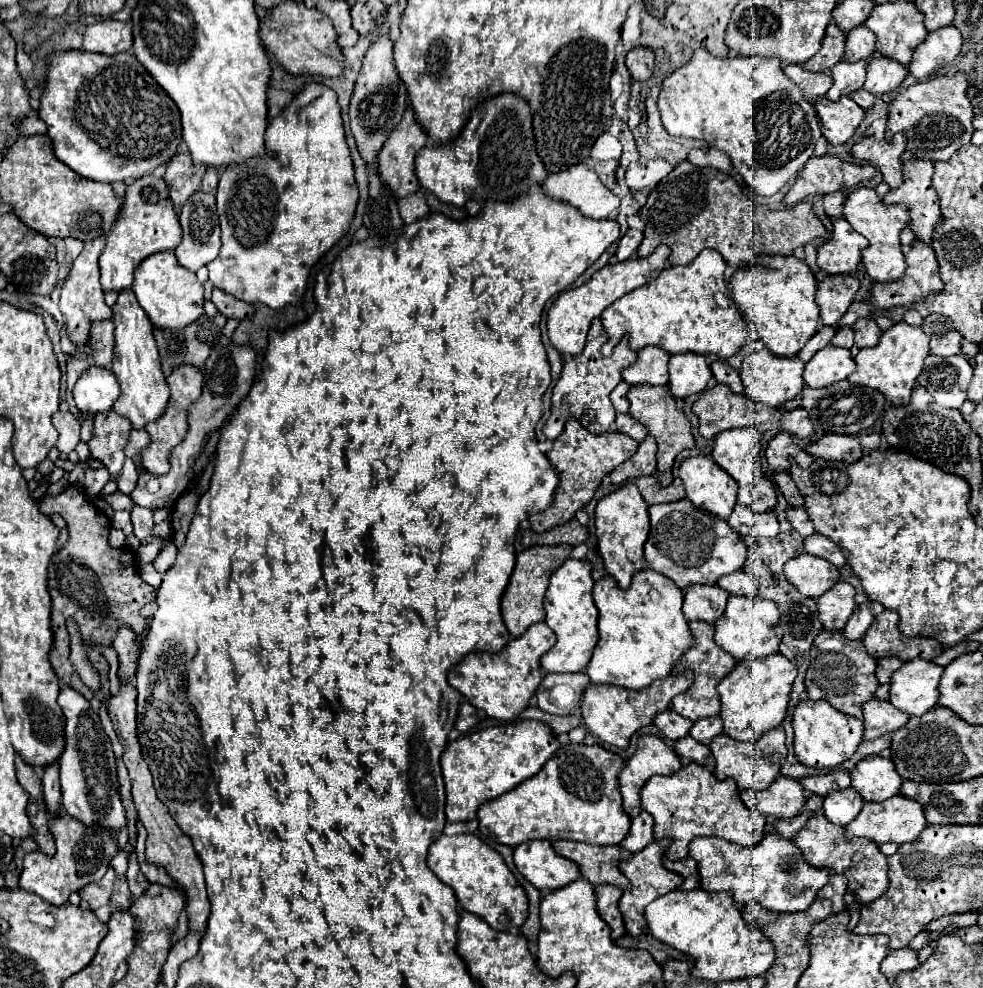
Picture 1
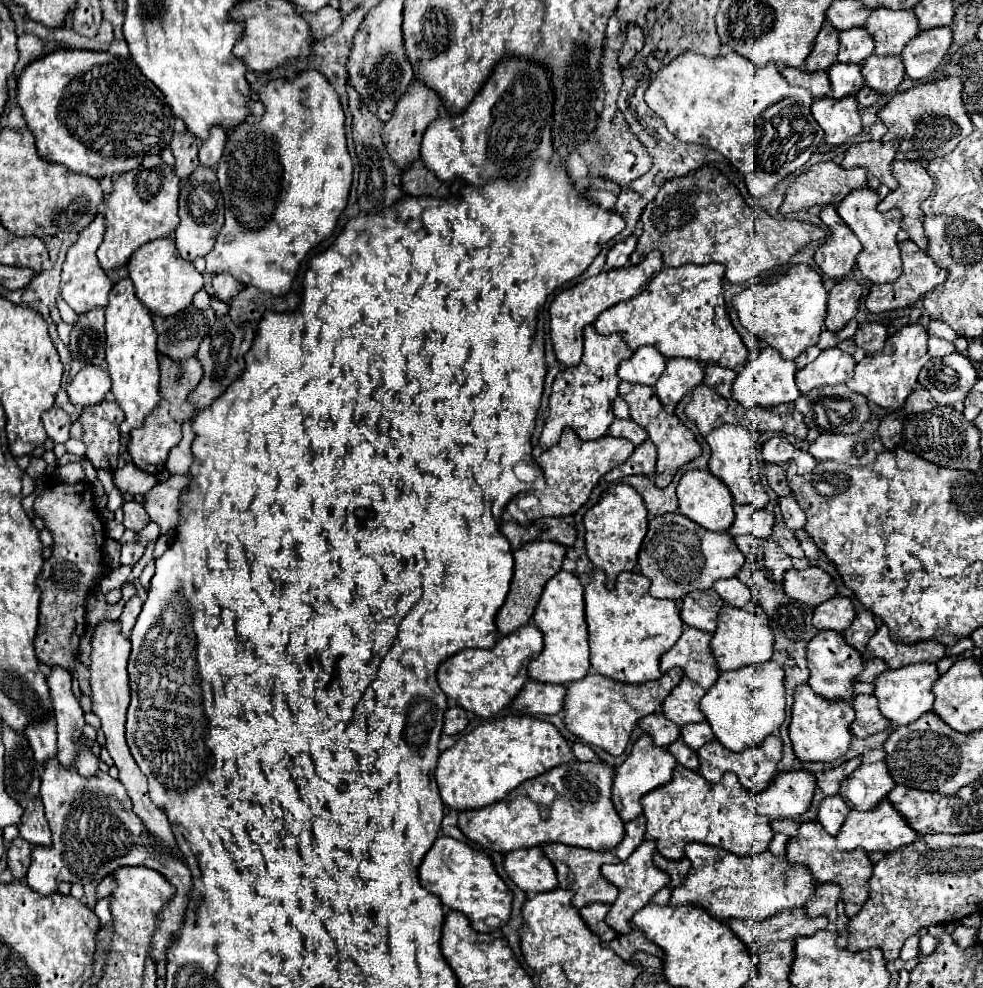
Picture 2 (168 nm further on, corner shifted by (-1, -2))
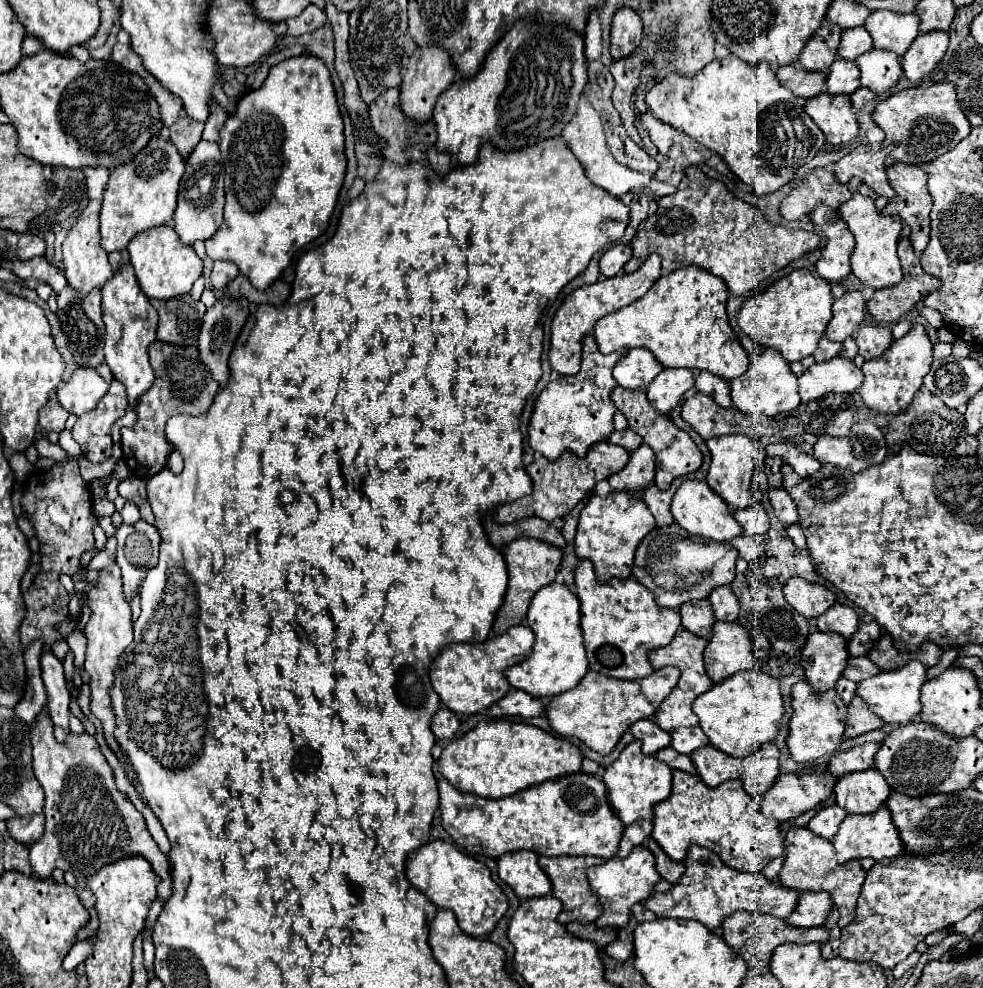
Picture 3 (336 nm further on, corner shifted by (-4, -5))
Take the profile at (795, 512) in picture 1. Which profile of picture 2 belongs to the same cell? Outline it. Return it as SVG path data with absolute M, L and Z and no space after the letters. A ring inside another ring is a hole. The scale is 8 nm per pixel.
M793 496L789 498L779 498L779 508L781 508L781 514L783 514L783 520L785 520L785 526L789 530L801 530L805 528L805 512L797 506L797 500Z

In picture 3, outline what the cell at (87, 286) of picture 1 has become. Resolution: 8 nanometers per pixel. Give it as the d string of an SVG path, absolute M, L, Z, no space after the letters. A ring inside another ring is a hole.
M90 201L80 217L76 219L74 227L68 231L62 251L64 251L64 275L68 279L68 285L76 289L78 293L86 295L94 287L102 287L110 277L112 277L112 267L108 263L108 253L100 245L100 225L98 225L98 215L100 215L100 201Z

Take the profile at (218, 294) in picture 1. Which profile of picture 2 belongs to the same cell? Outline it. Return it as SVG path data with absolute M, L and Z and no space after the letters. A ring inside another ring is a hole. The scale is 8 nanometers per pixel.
M219 274L219 276L213 276L215 298L219 298L221 302L231 302L233 296L237 296L241 288L243 288L243 286L241 286L231 274Z

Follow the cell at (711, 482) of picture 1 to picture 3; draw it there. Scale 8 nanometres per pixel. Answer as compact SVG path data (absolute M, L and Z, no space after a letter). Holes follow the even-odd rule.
M684 481L674 497L672 497L672 505L670 505L670 513L674 517L674 521L686 529L692 535L704 537L704 539L712 539L712 541L730 541L734 537L738 537L742 533L740 523L730 515L728 505L724 503L724 499L716 493L712 493L712 489L704 483L704 481Z

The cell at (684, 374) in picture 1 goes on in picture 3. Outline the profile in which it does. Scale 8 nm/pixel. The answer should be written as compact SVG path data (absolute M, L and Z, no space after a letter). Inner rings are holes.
M662 369L648 385L646 397L658 413L666 415L680 403L690 387L694 387L694 373L690 369Z

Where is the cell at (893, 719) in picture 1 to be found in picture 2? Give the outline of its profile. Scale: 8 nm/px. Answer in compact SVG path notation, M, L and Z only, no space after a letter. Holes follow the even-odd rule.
M859 694L853 700L853 710L855 710L855 722L851 724L851 732L857 738L867 738L891 728L891 722L887 722L887 718L877 710L875 696Z

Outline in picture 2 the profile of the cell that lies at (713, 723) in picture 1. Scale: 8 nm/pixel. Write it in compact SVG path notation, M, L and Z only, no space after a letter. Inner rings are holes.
M773 660L757 666L743 666L733 672L721 672L719 680L709 688L701 698L701 710L707 716L707 722L693 722L681 726L683 742L699 750L703 744L717 738L725 748L733 752L743 752L747 748L759 746L769 734L779 734L779 726L785 720L785 672ZM713 728L713 732L711 732ZM715 734L715 736L713 736Z

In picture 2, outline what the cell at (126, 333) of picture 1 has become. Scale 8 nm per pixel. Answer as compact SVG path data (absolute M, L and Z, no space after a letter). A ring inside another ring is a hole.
M129 278L121 280L113 286L109 294L109 304L105 308L107 324L107 370L113 380L111 394L115 396L119 408L125 414L125 422L119 426L121 434L129 434L133 428L143 426L145 418L157 408L157 402L161 402L159 394L159 354L157 354L157 334L153 330L151 314L141 302L137 300L133 292L133 284Z

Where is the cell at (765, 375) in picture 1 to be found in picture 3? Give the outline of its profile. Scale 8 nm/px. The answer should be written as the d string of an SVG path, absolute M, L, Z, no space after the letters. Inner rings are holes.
M764 349L750 355L750 367L744 375L730 381L730 395L734 407L748 415L766 415L775 417L778 413L794 411L800 405L796 375L790 371L788 361L776 349Z

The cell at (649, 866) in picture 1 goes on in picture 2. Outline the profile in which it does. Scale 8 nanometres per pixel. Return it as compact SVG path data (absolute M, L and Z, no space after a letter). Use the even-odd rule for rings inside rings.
M645 840L645 842L641 842L641 844L635 848L635 852L633 852L625 862L601 866L603 876L605 876L611 884L615 884L615 886L619 888L619 896L617 896L617 900L613 902L613 906L611 906L611 910L609 910L607 918L605 918L605 922L607 922L615 932L619 932L619 934L627 934L627 932L631 930L631 928L629 928L629 922L631 922L631 918L635 916L635 912L639 912L643 906L647 906L647 904L653 900L653 896L655 896L661 888L665 888L665 886L669 884L669 876L667 876L663 870L657 870L657 866L653 864L653 852L655 852L655 848L657 848L657 844L655 844L653 840Z

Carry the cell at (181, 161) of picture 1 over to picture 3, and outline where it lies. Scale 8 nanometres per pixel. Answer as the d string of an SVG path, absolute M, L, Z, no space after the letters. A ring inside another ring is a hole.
M180 111L178 121L170 125L170 139L178 147L182 157L188 157L190 151L198 145L202 137L202 129L204 129L204 123L198 123L192 117L184 115L184 111Z

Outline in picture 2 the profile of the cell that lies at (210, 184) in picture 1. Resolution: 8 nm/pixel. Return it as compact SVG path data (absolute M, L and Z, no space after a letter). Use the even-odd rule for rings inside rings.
M211 128L211 136L209 140L205 140L199 148L199 162L201 166L207 166L207 168L217 168L219 160L221 160L221 154L223 154L223 148L225 148L225 130L223 128Z

